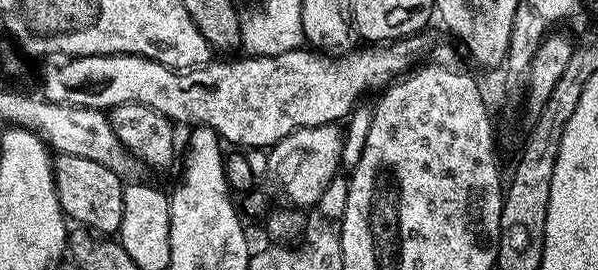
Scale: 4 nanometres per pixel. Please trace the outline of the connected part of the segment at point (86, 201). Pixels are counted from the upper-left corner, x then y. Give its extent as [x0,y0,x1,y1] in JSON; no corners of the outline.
[53,155,123,237]

